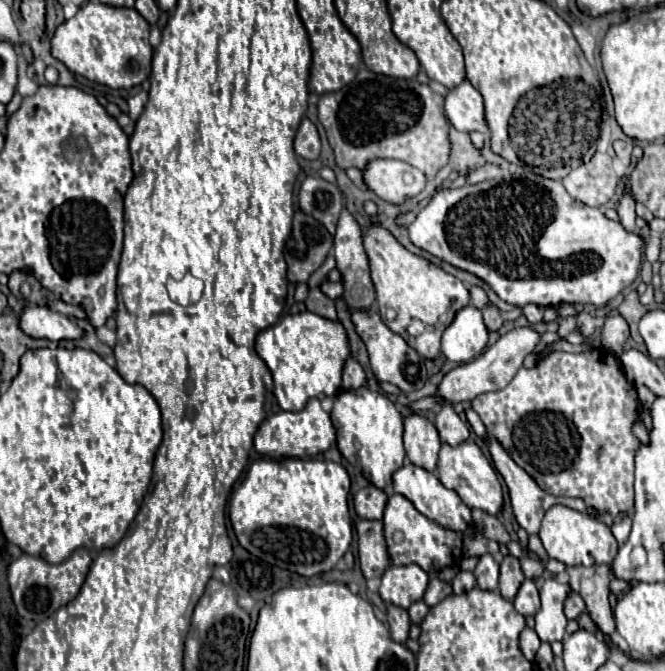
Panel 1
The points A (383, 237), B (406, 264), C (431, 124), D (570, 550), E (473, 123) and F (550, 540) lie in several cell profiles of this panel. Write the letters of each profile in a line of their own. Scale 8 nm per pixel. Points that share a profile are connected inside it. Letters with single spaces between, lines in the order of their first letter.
A B
C
D F
E

